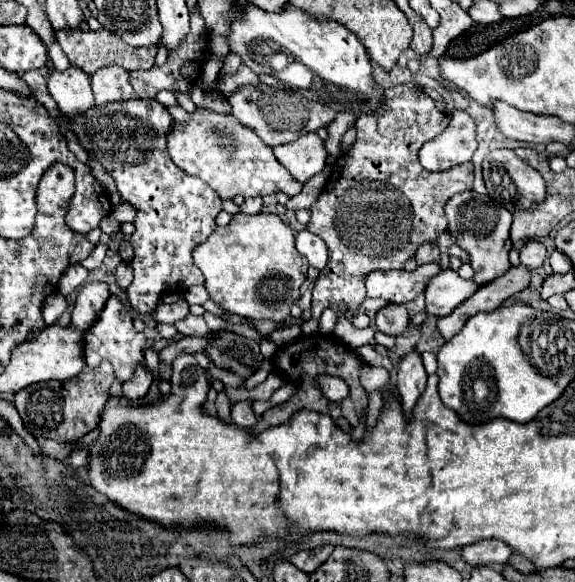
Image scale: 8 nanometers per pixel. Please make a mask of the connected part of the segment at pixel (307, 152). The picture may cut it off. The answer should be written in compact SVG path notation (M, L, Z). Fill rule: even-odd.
M306 133L294 143L274 147L274 155L300 183L306 183L310 177L320 173L328 157L322 139L316 133Z

